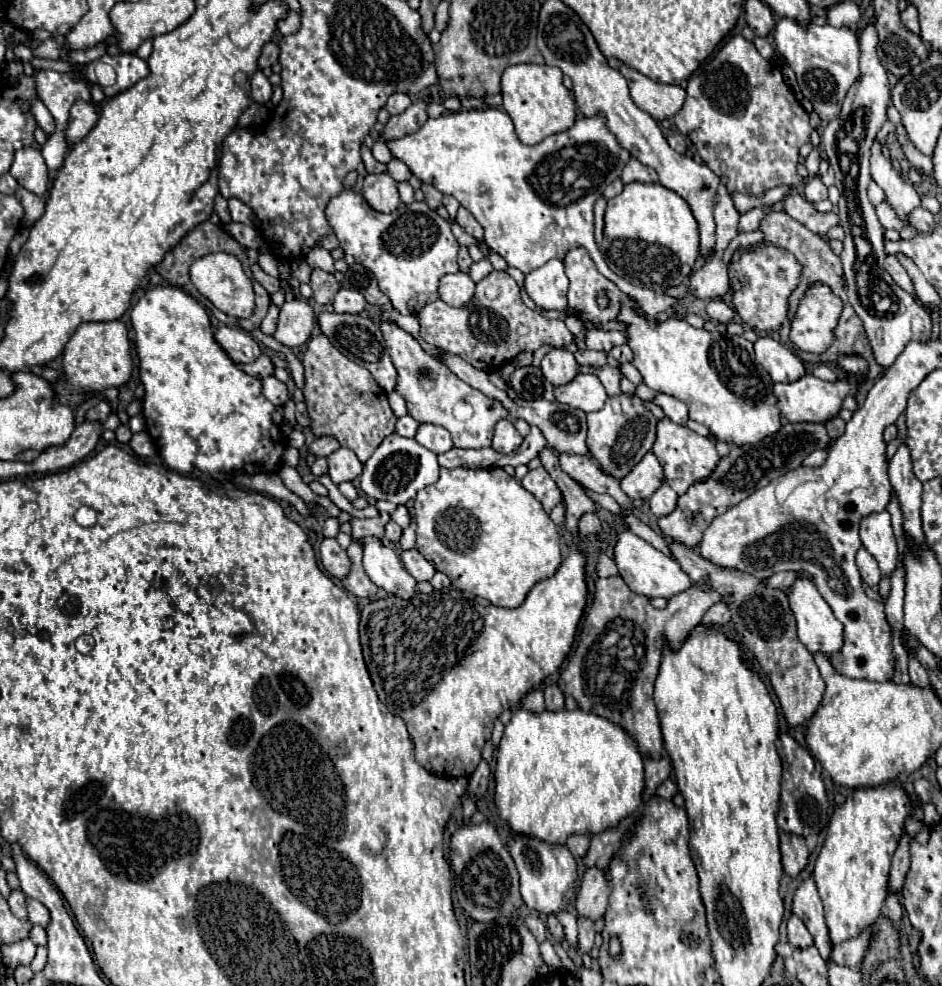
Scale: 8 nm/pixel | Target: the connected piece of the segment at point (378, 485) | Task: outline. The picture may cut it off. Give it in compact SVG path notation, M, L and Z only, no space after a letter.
M391 433L381 441L381 445L367 459L361 473L361 491L375 501L385 499L397 505L405 505L409 499L417 495L419 489L435 483L437 479L439 479L437 455L425 449L423 445L419 445L415 439L407 439L397 433Z

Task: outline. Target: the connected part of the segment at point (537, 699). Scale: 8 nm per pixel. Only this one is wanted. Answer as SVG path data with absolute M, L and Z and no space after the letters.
M537 689L537 691L531 691L527 693L527 697L523 699L523 709L531 711L531 713L541 713L545 711L545 701L543 701L543 693Z

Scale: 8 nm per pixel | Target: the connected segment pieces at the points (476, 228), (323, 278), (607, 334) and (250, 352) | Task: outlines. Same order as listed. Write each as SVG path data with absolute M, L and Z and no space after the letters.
M459 207L459 211L457 211L457 221L459 221L459 225L461 225L469 235L473 235L477 241L481 241L481 231L483 231L483 227L477 223L477 219L475 219L465 207Z
M313 269L313 273L311 273L311 289L315 293L313 299L319 305L327 305L327 303L333 303L333 297L341 289L341 285L331 273L325 273L321 269Z
M583 327L583 335L585 335L587 349L605 351L605 353L611 347L625 343L625 335L621 331L603 331L603 329L587 329L587 327Z
M223 325L215 331L215 337L235 363L253 363L261 355L261 349L257 341L251 337L251 333L247 335L247 331L239 327L229 329Z

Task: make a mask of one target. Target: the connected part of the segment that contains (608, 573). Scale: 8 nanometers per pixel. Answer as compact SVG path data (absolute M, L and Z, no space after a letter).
M599 551L599 557L597 557L597 575L599 577L615 577L615 575L619 575L615 561L609 559L603 551Z

